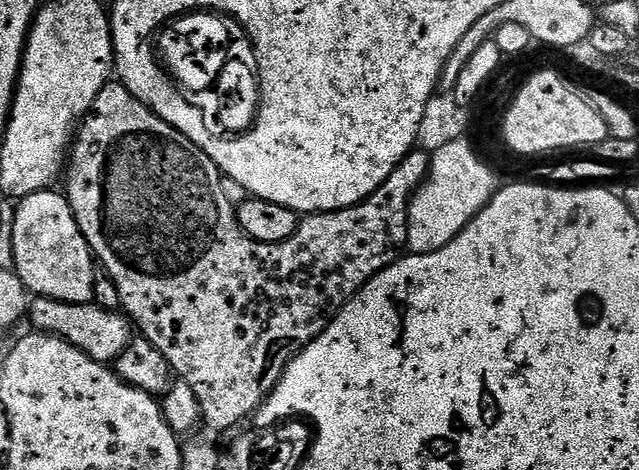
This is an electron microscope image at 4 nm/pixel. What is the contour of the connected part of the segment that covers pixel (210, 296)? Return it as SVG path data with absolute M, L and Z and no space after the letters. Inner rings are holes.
M109 83L102 87L102 91L98 91L98 99L94 99L90 111L82 119L70 149L70 156L66 161L66 181L68 177L66 196L74 219L86 243L92 249L93 258L99 262L102 269L104 264L103 272L118 287L120 309L130 318L139 336L154 347L158 347L158 351L162 351L162 355L172 366L175 376L189 384L198 397L203 413L202 432L204 431L206 436L216 437L219 433L242 424L247 417L249 420L267 397L275 391L289 363L311 341L316 341L318 335L326 331L326 327L330 327L330 323L338 315L338 311L342 311L344 304L358 293L364 284L374 279L374 275L378 275L383 269L400 260L408 244L408 208L412 202L412 195L420 188L432 166L431 156L427 152L424 154L422 149L417 147L408 153L406 159L398 163L390 179L386 179L386 183L382 183L382 187L378 187L378 191L374 191L374 195L370 195L366 200L333 213L313 213L305 216L294 231L294 235L290 235L290 239L277 245L267 245L245 235L240 220L236 218L237 206L234 201L232 205L227 191L224 190L225 182L222 180L220 169L209 159L205 150L199 149L190 138L179 133L174 127L170 127L170 123L163 121L153 109L147 109L125 85Z

